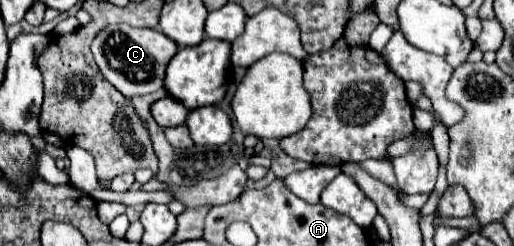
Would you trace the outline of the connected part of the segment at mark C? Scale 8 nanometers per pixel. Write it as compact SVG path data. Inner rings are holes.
M112 24L100 30L92 42L92 54L108 82L116 86L126 98L134 94L150 94L164 86L164 70L170 58L178 52L178 44L156 28L134 28L126 24Z

